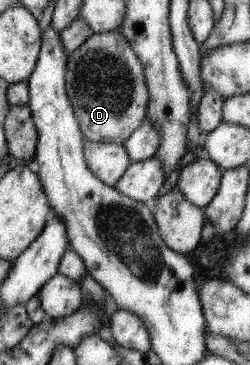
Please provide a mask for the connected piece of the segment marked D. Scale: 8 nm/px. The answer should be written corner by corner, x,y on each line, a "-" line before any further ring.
117,30
91,34
67,54
65,91
85,140
122,144
145,118
148,100
142,65

